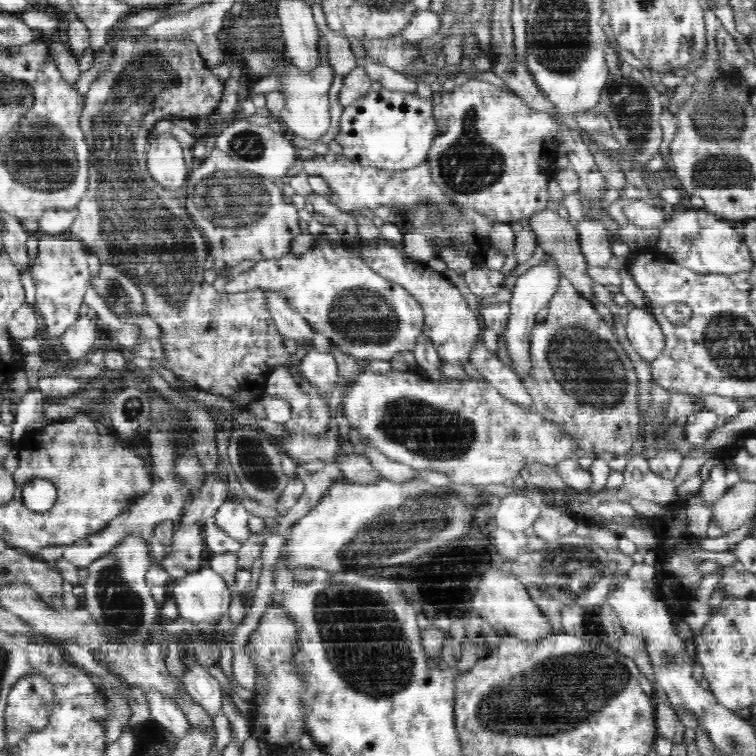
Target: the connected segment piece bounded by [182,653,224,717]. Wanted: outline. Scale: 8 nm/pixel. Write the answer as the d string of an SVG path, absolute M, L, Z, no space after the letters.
M187 653L185 656L186 673L182 678L185 692L210 716L222 714L222 690L224 690L224 685L213 678L209 670L204 669L202 665L198 665L192 653Z

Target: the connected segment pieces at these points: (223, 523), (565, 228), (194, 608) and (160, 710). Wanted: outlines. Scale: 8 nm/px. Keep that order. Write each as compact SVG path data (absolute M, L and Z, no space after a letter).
M228 498L220 504L214 519L218 527L226 534L243 543L251 535L248 528L250 515L251 513L246 511L241 503Z
M544 208L540 213L530 216L530 227L535 232L538 245L544 249L544 252L550 254L556 261L556 265L560 267L560 273L574 285L574 288L584 298L596 300L592 293L593 280L588 276L590 267L586 263L586 257L582 255L575 223L570 219L566 220L564 217L560 217L556 211L548 211L548 208Z
M200 568L191 572L184 578L172 582L172 599L176 602L179 614L199 625L216 625L220 618L229 612L230 603L236 600L234 593L230 592L226 581L211 568Z
M146 691L145 697L149 703L151 719L176 736L177 741L183 740L190 732L190 721L184 711L174 700L162 696L159 692Z

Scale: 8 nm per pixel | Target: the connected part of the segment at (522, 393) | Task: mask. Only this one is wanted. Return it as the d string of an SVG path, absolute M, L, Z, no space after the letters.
M482 340L474 344L470 352L470 362L474 368L499 389L499 393L507 400L516 402L522 409L534 409L533 400L528 389L520 381L517 374L496 354L486 349Z

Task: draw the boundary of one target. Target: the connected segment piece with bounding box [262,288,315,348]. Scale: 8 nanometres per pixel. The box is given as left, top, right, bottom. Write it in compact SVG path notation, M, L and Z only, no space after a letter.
M262 289L266 293L268 309L274 319L276 328L282 336L294 342L301 342L313 348L315 330L289 304L273 290Z

